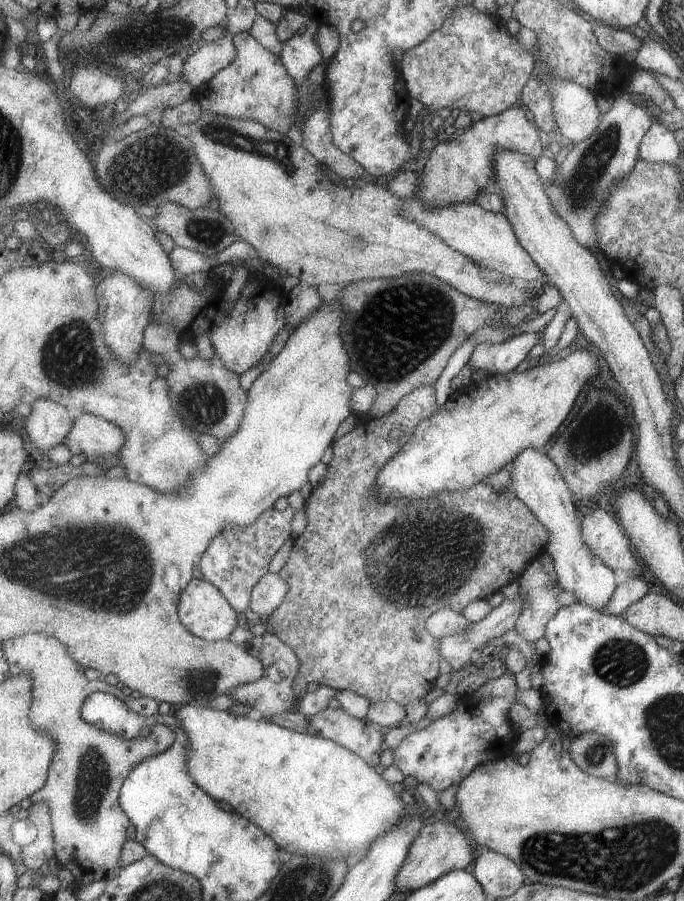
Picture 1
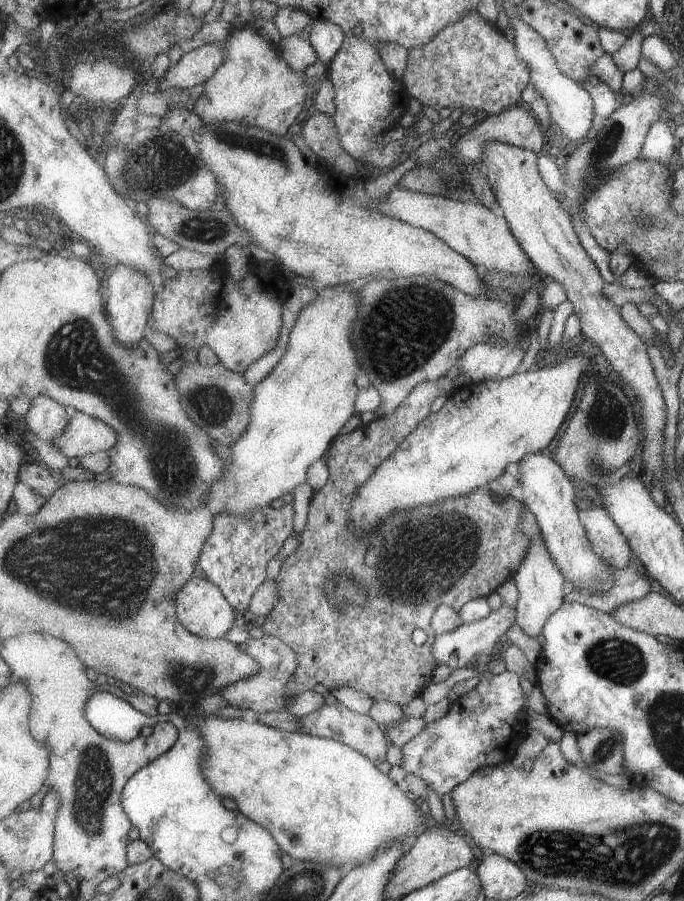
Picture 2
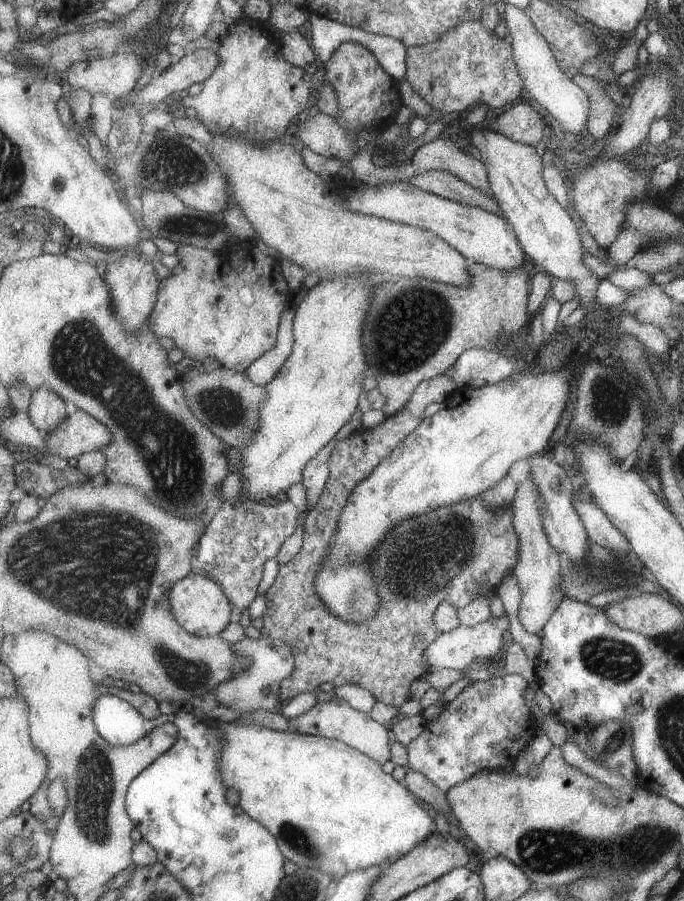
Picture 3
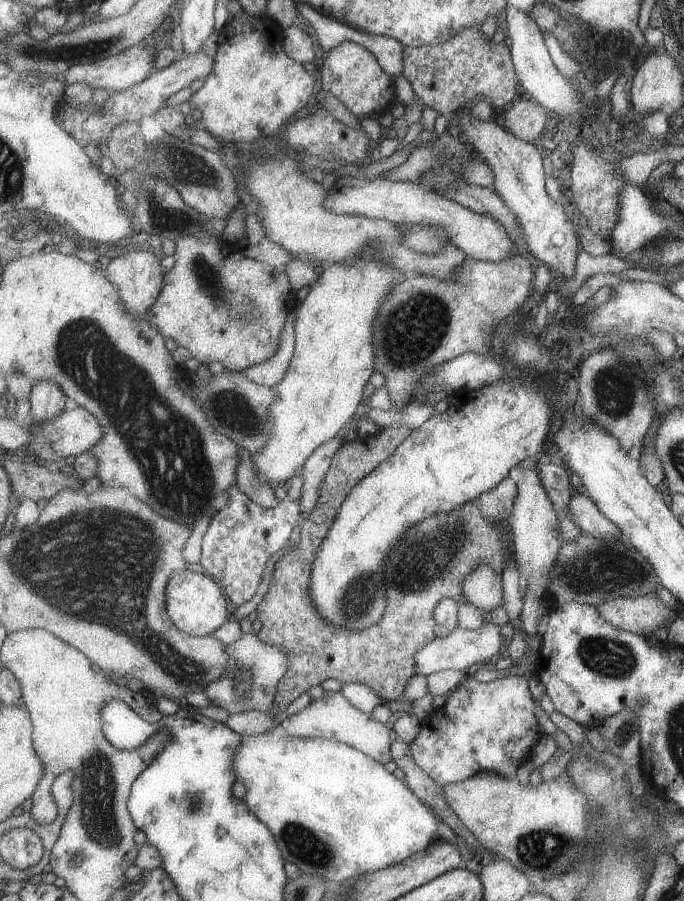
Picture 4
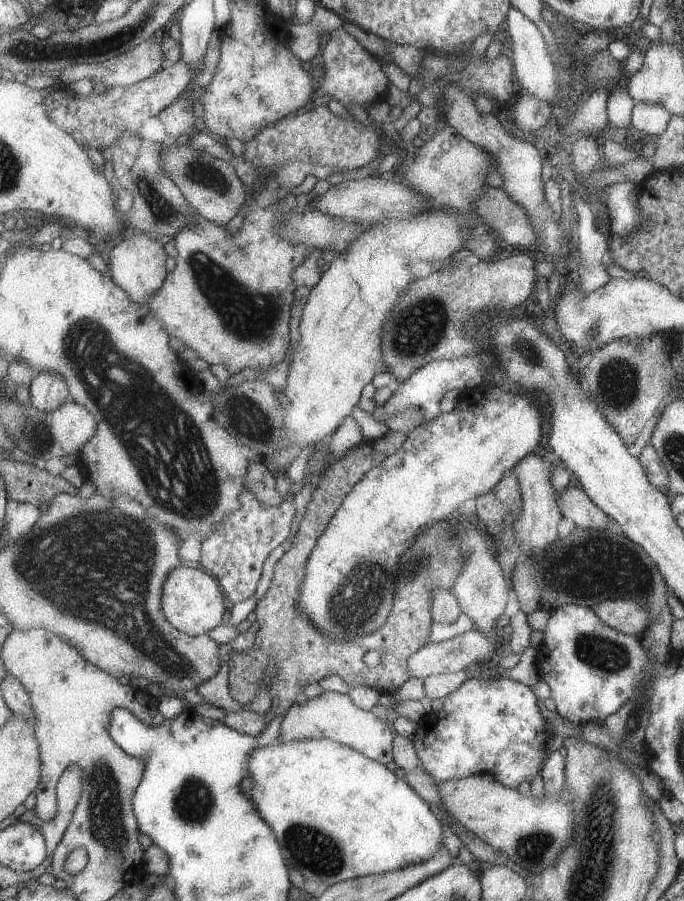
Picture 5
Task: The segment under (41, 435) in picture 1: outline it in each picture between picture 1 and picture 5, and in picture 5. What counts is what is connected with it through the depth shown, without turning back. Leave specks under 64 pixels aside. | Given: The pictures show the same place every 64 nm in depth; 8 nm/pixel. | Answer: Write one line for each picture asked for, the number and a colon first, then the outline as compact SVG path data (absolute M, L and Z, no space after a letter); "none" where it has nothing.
2: M37 396L25 416L29 432L51 444L71 426L71 420L73 416L67 414L67 408L51 396Z
3: M39 390L37 394L31 394L31 420L33 424L45 432L45 436L51 436L67 418L67 402L55 394L53 390Z
4: M35 382L31 390L31 404L33 404L33 416L35 424L45 424L51 420L57 420L67 406L67 394L57 382Z
5: M39 374L33 378L31 384L31 396L33 396L33 408L53 414L57 408L61 408L67 400L67 396L71 396L67 382L57 376L57 374Z

